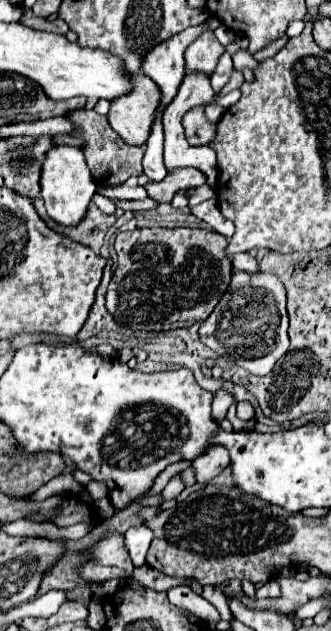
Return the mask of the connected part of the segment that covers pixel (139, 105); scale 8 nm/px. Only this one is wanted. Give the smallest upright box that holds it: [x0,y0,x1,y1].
[108,74,160,146]

